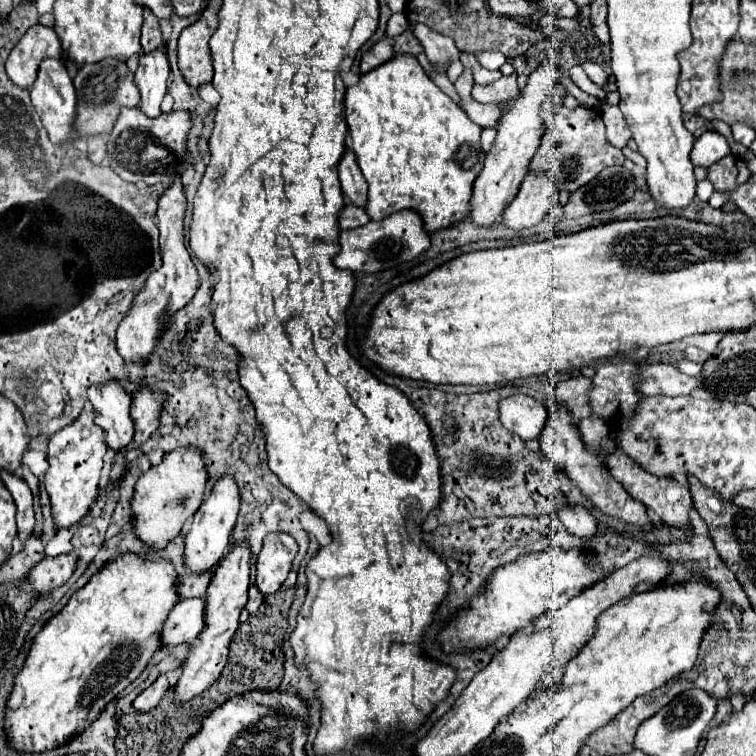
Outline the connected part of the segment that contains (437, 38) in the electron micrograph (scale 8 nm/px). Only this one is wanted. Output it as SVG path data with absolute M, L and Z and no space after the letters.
M416 23L412 27L412 35L418 37L418 41L422 43L424 47L424 53L430 61L434 63L450 63L454 59L458 59L458 49L454 45L454 41L442 33L436 33L432 31L430 27L422 25L422 23Z

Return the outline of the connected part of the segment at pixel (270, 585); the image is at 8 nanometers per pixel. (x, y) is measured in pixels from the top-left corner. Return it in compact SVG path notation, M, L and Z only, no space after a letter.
M284 533L270 535L264 541L256 563L256 587L262 595L276 593L282 587L290 573L296 551L296 541Z

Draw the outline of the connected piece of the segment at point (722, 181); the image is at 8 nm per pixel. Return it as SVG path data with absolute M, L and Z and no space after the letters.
M726 155L708 167L708 179L712 181L716 191L730 191L750 179L750 169L742 161L742 157Z

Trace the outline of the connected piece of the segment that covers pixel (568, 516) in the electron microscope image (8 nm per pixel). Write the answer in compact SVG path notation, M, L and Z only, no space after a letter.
M564 505L558 515L564 527L578 537L592 537L596 533L596 519L584 505Z

